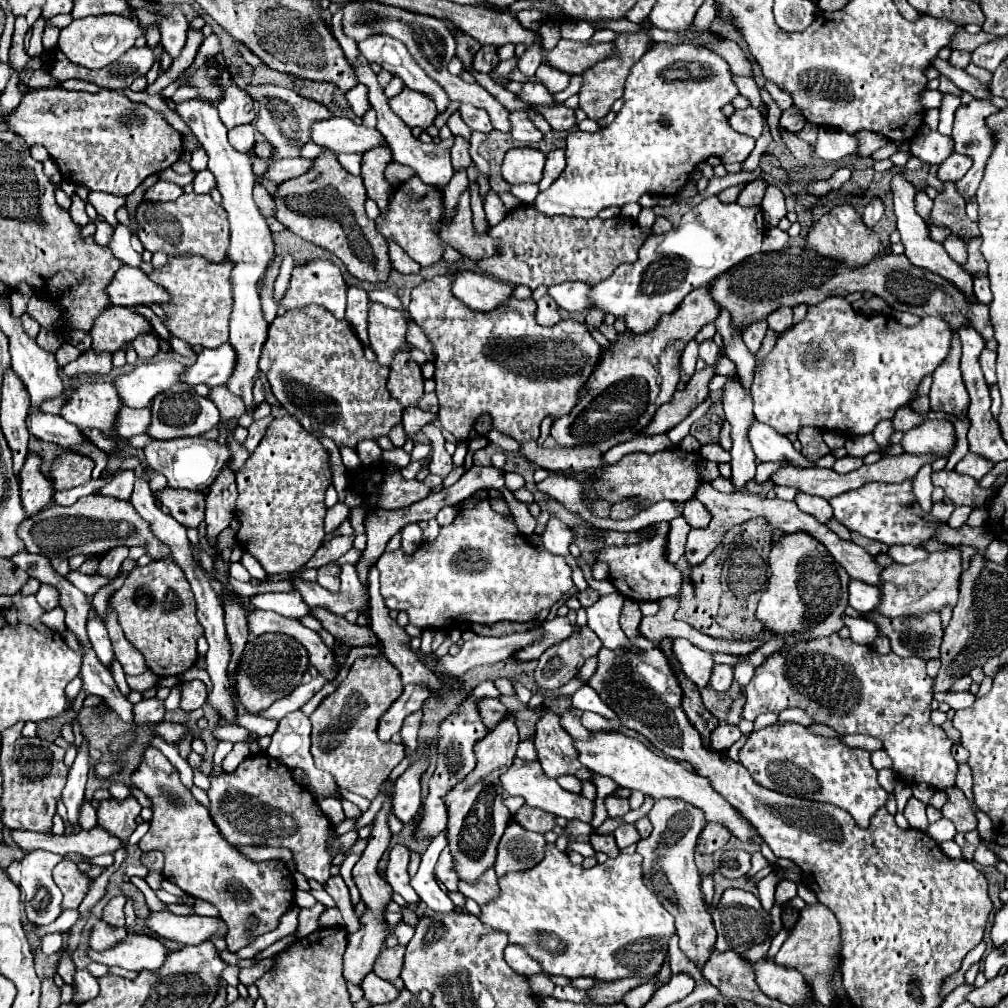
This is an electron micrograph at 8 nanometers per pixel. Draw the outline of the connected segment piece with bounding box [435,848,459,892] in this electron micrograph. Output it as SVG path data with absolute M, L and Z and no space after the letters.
M445 848L437 860L437 866L435 866L435 876L443 882L443 886L449 890L449 892L457 892L457 874L451 870L453 868L453 858L451 858L451 852L449 848Z

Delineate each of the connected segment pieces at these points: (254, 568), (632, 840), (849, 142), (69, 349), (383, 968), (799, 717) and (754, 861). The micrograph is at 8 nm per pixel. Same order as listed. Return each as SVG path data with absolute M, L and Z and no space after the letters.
M243 552L243 556L241 556L239 562L249 570L249 574L251 574L253 578L257 578L257 580L265 580L267 572L261 568L261 564L259 564L253 556L249 556L249 552Z
M621 824L619 828L615 828L613 836L615 836L615 842L617 842L619 850L623 850L623 848L627 848L631 844L637 844L641 840L635 824Z
M819 128L819 140L815 154L827 162L837 162L845 156L859 154L859 142L855 136L837 128Z
M65 342L65 344L55 352L59 368L63 368L63 366L65 366L65 364L69 364L69 362L73 362L79 354L81 354L81 352L79 352L75 346L71 346L71 344L67 344L67 342Z
M403 946L385 948L385 950L379 954L373 972L375 972L379 978L387 980L387 982L397 980L399 974L401 974L401 968L403 968L403 954L405 954L405 948L403 948Z
M797 708L783 710L783 712L779 714L779 722L799 722L799 724L803 724L803 726L817 724L817 722L813 722L813 718L809 718L803 710L797 710Z
M758 851L752 855L751 864L752 864L752 867L751 867L750 871L747 873L747 875L745 875L745 878L754 876L761 869L766 867L769 863L765 859L765 857L762 855L762 853L760 851Z

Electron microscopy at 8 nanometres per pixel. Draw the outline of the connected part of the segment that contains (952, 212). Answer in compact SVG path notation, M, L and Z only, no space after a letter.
M945 184L945 192L941 192L935 198L935 204L931 210L931 220L937 222L939 226L947 226L955 236L959 236L965 242L979 236L977 222L969 220L969 216L965 212L965 200L955 190L955 184Z

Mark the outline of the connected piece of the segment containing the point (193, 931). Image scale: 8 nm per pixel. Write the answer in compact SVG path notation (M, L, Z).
M151 912L145 918L145 926L159 938L173 940L181 946L201 944L211 936L225 938L227 926L221 918L205 916L175 916L171 912Z

